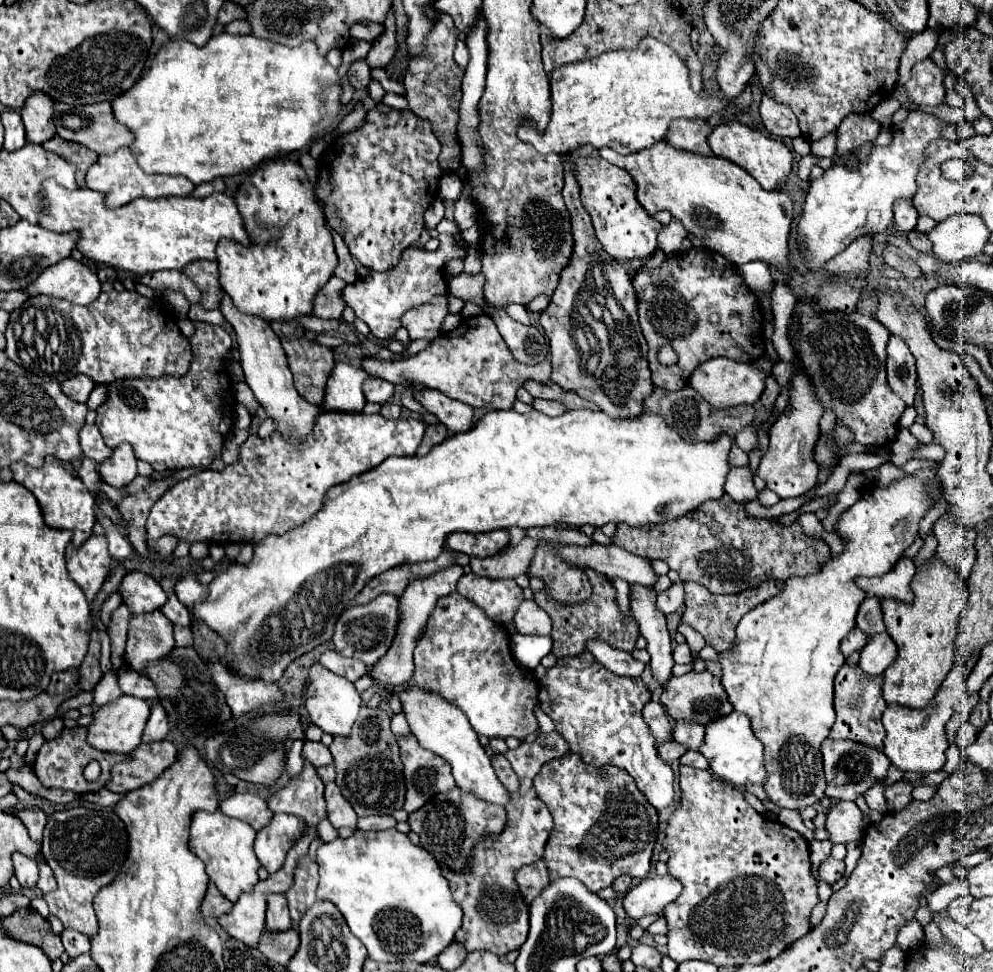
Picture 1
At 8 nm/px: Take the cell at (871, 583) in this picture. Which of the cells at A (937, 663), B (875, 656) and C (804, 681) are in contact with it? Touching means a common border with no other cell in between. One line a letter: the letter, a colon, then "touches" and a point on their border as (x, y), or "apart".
A: touches (912, 593)
B: apart
C: touches (873, 575)

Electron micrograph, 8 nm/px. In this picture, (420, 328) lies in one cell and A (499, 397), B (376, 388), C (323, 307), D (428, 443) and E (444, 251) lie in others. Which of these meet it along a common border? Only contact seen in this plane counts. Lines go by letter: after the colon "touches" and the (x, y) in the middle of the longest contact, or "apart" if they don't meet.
A: touches (436, 338)
B: apart
C: apart
D: apart
E: touches (419, 306)

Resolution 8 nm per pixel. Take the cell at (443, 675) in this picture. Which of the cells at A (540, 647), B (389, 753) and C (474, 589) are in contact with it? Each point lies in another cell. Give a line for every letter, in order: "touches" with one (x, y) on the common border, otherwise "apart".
A: touches (514, 657)
B: apart
C: touches (480, 609)

